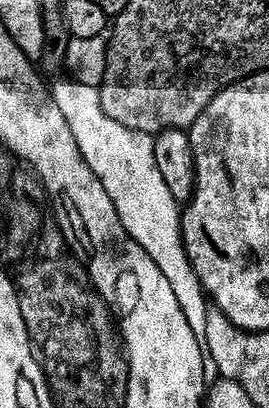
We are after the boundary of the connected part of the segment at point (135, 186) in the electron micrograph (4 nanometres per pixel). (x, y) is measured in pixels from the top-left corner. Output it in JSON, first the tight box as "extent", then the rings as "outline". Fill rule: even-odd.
{"extent":[50,76,208,348],"outline":[[[67,76],[57,77],[53,82],[56,83],[50,86],[52,99],[54,104],[58,104],[66,124],[70,124],[70,133],[74,136],[74,144],[78,144],[78,152],[82,152],[90,172],[102,180],[102,188],[106,188],[106,196],[114,200],[114,208],[128,235],[151,256],[154,264],[158,264],[162,276],[170,280],[170,288],[174,288],[178,304],[202,348],[206,342],[208,302],[184,250],[180,235],[181,203],[170,196],[170,188],[166,188],[158,172],[158,164],[154,164],[153,135],[126,128],[118,124],[118,120],[110,120],[110,116],[102,112],[97,87],[75,82]]]}

